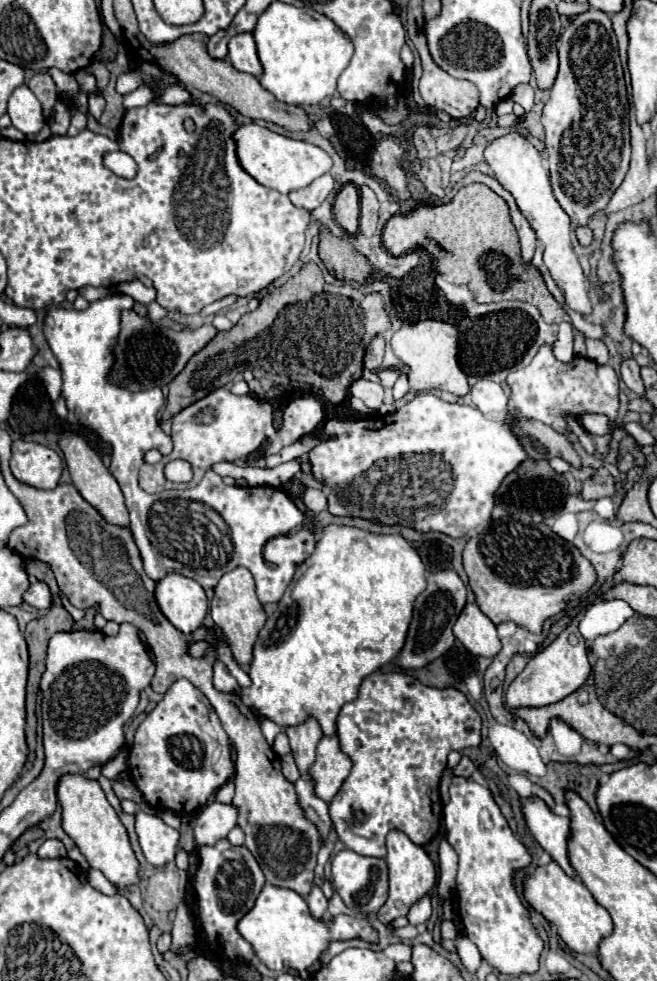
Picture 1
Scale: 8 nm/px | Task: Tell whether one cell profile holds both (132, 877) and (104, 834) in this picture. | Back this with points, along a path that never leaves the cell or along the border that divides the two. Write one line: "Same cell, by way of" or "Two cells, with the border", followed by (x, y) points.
Same cell, by way of (117, 864)

